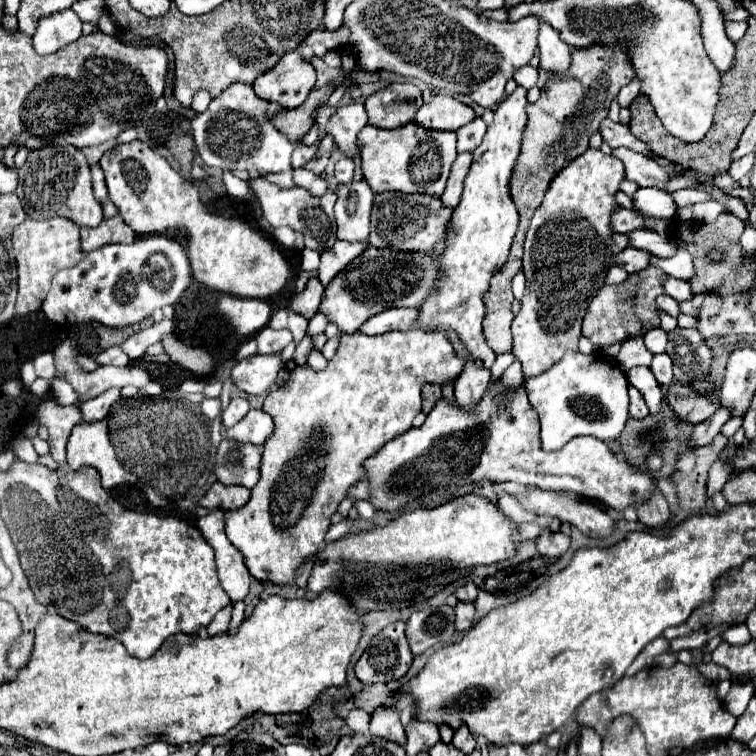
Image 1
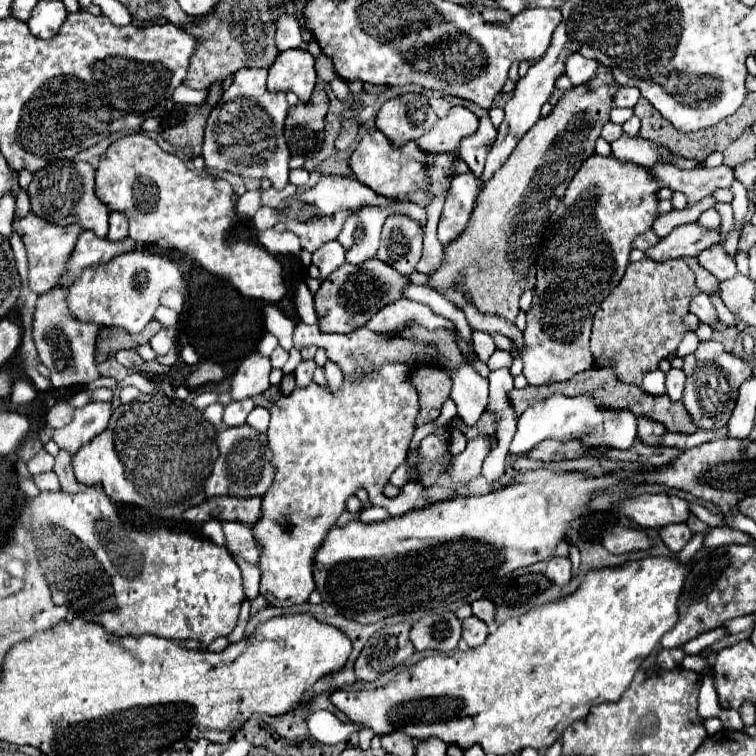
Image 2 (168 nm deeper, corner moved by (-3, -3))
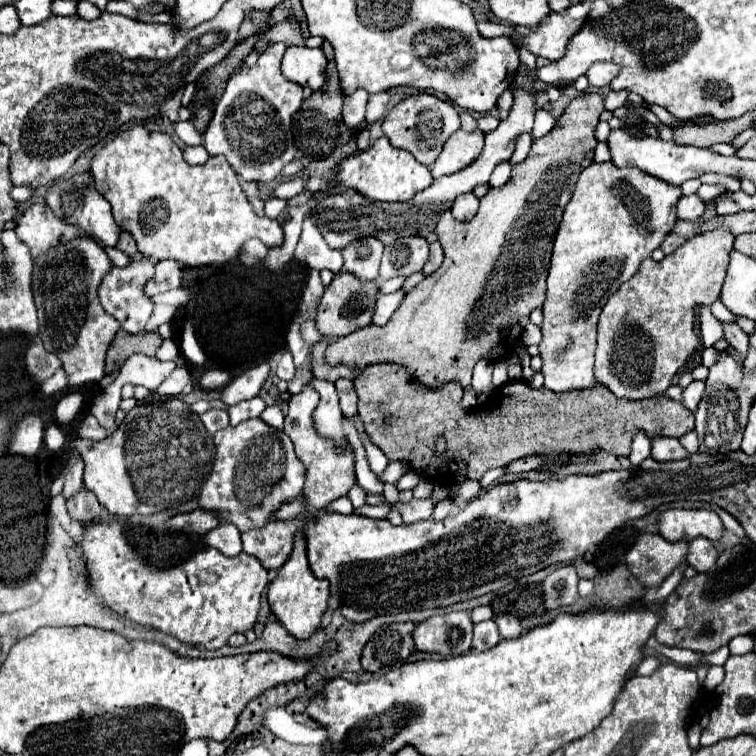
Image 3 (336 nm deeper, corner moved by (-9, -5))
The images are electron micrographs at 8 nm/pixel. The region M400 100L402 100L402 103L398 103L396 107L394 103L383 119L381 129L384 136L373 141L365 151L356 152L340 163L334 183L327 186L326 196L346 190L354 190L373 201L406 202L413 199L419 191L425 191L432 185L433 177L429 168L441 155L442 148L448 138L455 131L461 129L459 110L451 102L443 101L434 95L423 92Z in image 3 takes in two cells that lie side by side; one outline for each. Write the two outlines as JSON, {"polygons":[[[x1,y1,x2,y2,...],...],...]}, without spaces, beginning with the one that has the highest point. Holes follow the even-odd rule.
{"polygons":[[[423,92,400,100,402,103,398,103,396,107,394,103,383,119,381,126,383,135,390,140,393,147,408,151,418,162,430,168,441,155,448,138,461,129,459,110,451,102]],[[383,136,373,141,365,151,346,157,336,173,334,183,328,184,326,196,346,190,383,202,406,202,413,199,419,191,425,191,432,185,433,177,426,165,418,162,408,151,393,147,390,140]]]}

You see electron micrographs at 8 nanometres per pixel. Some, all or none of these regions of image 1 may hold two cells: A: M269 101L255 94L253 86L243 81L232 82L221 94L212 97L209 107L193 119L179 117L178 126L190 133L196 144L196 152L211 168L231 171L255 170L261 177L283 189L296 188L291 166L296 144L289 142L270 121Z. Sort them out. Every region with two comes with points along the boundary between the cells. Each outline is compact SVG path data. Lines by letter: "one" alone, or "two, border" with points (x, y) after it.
A: one

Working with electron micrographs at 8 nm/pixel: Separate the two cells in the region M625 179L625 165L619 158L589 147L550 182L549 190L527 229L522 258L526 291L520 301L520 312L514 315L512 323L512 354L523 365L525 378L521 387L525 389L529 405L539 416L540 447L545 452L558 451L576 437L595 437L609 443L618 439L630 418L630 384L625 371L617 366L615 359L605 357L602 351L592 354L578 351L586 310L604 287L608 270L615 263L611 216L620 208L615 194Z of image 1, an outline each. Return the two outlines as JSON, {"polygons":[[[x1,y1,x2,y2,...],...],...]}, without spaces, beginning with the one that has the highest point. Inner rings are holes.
{"polygons":[[[589,147,557,173,555,179,550,182,541,206,533,215,527,229,522,258,526,291,520,301,520,312,514,315,512,323,512,354,523,365,522,370,526,378,541,375,549,370,561,360,566,351,578,351,586,310,589,309,595,295,604,287,608,270,615,263,611,216,620,208,615,194,619,192,625,179,625,165,622,165,619,158]],[[569,350,543,374,523,378,521,387,539,416,542,450,558,451,576,437,595,437,605,443,618,439,630,418,630,384,625,371,617,365,615,359,605,357,602,351,581,354]]]}

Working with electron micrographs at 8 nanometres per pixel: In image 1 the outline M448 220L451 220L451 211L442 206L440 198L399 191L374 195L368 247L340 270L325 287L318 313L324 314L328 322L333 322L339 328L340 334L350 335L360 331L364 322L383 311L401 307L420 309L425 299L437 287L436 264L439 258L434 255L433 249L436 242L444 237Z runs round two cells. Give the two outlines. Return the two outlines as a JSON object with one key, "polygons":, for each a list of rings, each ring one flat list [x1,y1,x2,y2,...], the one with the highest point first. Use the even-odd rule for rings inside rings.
{"polygons":[[[399,191,377,194,371,209,368,245,396,252,432,253,436,242,444,237,448,220,451,211,442,206,440,198]],[[368,245,325,287,318,313,333,322,340,334,350,335,360,331,364,322,383,311,401,307,420,309,437,287,437,261,439,258,433,252,405,253]]]}

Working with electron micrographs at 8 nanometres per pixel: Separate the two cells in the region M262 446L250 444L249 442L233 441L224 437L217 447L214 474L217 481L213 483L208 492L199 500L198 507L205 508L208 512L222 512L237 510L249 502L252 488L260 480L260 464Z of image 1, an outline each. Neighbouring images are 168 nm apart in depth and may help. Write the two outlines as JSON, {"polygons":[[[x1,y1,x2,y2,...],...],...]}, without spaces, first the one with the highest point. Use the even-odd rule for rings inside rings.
{"polygons":[[[224,437,217,447,214,474,227,486,252,489,260,480,262,446]],[[216,481,201,497,198,507,205,508,208,512,237,510,249,502,251,492,252,489,245,489,243,486,227,486]]]}

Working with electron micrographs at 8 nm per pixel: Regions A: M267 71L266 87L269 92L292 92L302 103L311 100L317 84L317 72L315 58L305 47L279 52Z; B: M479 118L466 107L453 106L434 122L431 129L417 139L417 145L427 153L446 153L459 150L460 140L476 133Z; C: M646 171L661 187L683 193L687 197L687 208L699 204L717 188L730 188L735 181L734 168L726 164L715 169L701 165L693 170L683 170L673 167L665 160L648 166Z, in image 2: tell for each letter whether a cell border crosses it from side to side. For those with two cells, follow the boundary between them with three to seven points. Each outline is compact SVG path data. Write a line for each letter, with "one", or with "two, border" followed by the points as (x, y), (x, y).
A: one
B: one
C: one

